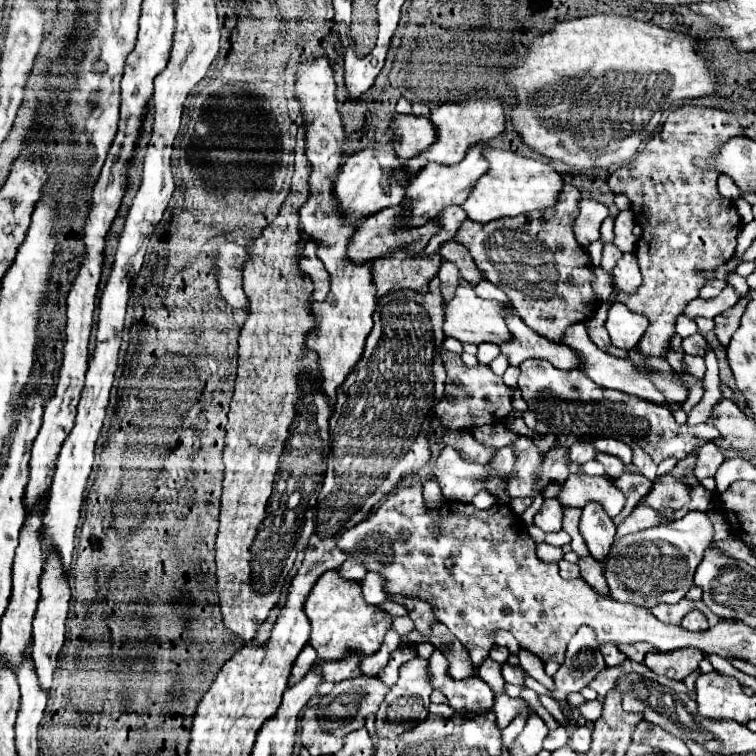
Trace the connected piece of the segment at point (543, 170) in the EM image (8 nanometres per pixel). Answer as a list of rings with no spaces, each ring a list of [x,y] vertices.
[[[492,150],[484,152],[490,168],[488,172],[476,182],[468,200],[462,204],[464,212],[470,220],[486,224],[500,218],[512,218],[522,212],[532,212],[538,208],[548,208],[556,204],[558,192],[562,190],[564,182],[558,172],[548,162],[540,162],[534,158],[520,156],[514,150]]]

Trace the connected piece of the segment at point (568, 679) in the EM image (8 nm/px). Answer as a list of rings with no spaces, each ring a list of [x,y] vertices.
[[[582,626],[568,644],[564,664],[552,676],[554,690],[550,692],[550,698],[554,698],[560,708],[564,708],[568,694],[580,692],[584,686],[588,686],[604,666],[606,664],[598,652],[594,630]]]

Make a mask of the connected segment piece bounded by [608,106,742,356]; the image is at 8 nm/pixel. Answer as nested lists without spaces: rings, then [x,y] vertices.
[[[680,106],[668,114],[658,136],[608,178],[612,192],[622,192],[630,198],[632,210],[642,226],[642,238],[636,248],[642,284],[632,296],[620,294],[620,302],[650,320],[650,326],[638,344],[648,356],[666,356],[676,318],[686,306],[686,300],[698,298],[700,288],[712,278],[712,270],[734,256],[736,236],[740,232],[736,206],[732,200],[718,194],[718,174],[698,168],[694,160],[708,160],[718,144],[740,134],[742,128],[730,112]]]

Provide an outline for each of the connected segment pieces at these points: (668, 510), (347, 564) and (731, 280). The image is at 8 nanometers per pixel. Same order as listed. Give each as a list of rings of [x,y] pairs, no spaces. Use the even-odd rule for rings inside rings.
[[[666,474],[662,482],[654,484],[652,490],[646,494],[646,502],[654,506],[660,514],[664,514],[670,522],[672,514],[680,510],[688,502],[688,490],[678,484],[678,478],[672,474]]]
[[[351,556],[339,568],[340,575],[346,580],[359,581],[367,574],[360,556]]]
[[[730,274],[728,276],[728,284],[740,294],[740,296],[744,296],[750,288],[748,288],[748,284],[746,284],[746,278],[742,278],[742,276],[738,276],[738,274]]]

